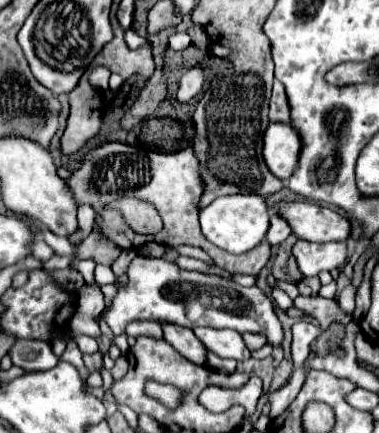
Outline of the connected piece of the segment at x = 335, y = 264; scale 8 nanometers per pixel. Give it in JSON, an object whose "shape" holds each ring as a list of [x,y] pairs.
{"shape":[[[297,240],[293,244],[293,256],[303,276],[317,276],[321,270],[331,272],[333,268],[341,268],[347,260],[347,246],[343,242],[317,244]]]}

